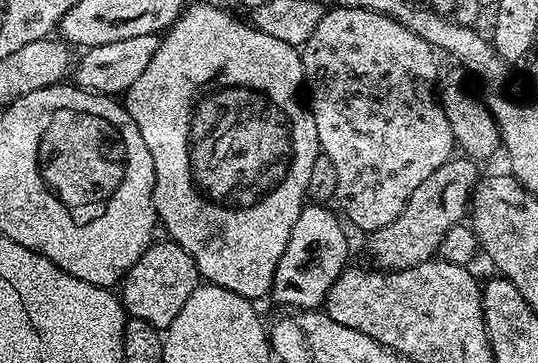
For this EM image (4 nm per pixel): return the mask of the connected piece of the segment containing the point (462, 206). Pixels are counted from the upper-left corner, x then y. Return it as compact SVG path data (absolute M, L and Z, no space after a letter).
M453 157L435 170L413 191L405 209L394 221L372 232L367 245L370 255L380 268L400 271L428 263L436 256L449 229L464 220L470 200L478 186L478 164L466 157Z

